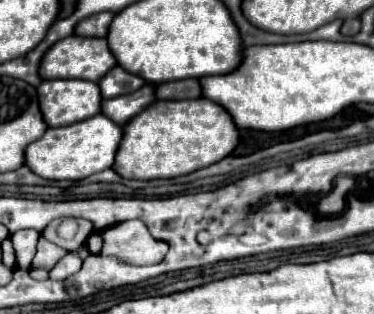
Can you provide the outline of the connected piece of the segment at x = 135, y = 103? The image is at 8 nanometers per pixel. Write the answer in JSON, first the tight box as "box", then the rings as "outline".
{"box":[102,84,154,124],"outline":[[[146,84],[140,90],[126,94],[126,96],[116,96],[110,100],[102,102],[102,114],[110,118],[116,124],[126,124],[130,118],[140,114],[146,106],[154,102],[154,86]]]}

